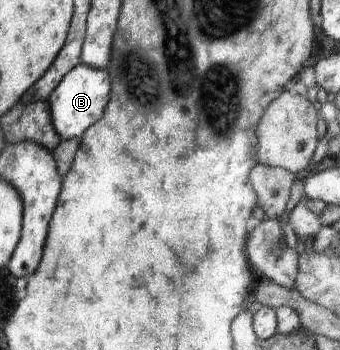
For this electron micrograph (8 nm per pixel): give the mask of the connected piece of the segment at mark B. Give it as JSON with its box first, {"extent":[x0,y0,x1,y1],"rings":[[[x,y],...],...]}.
{"extent":[47,63,111,140],"rings":[[[83,63],[77,64],[61,79],[47,101],[51,105],[54,128],[62,140],[81,139],[84,131],[101,119],[109,99],[109,91],[111,91],[109,73],[106,70],[93,69]]]}

